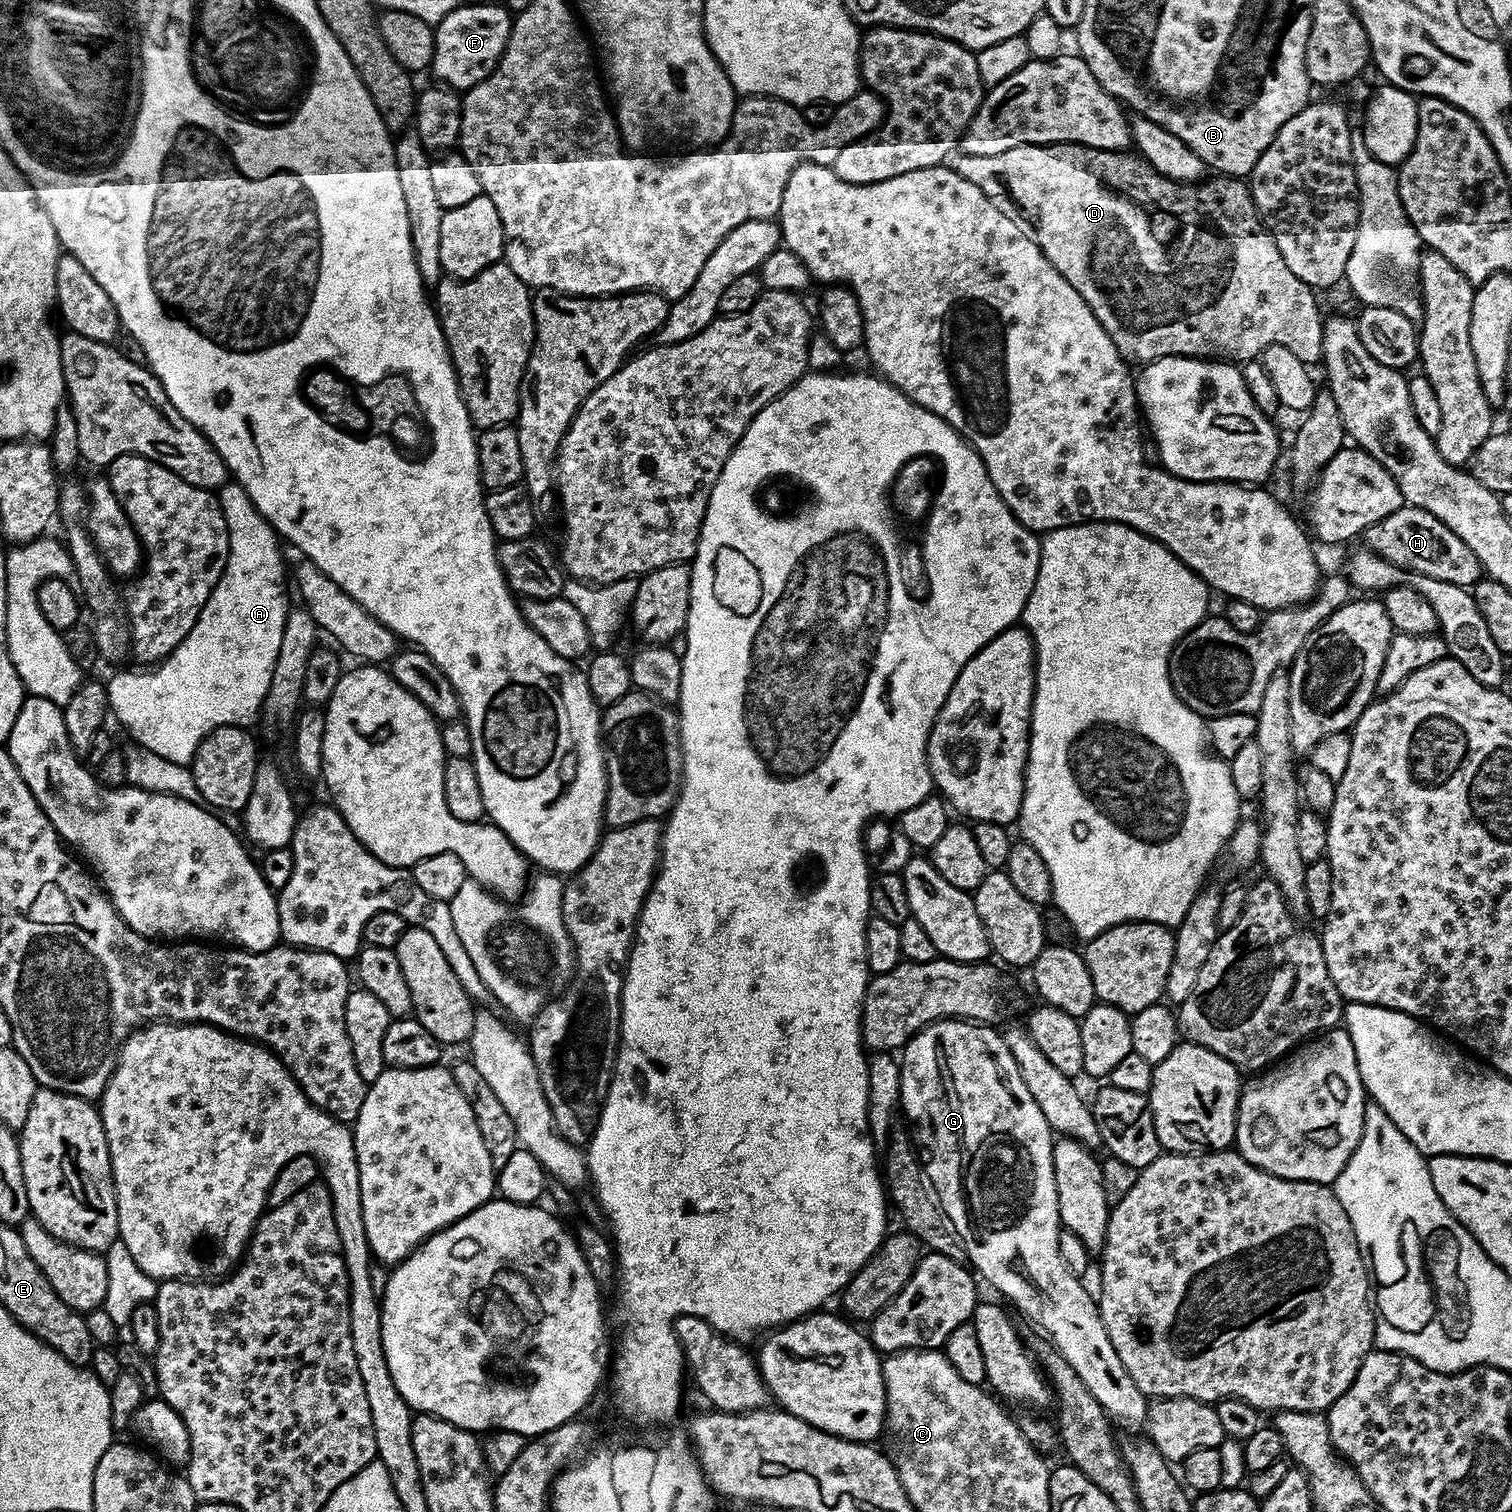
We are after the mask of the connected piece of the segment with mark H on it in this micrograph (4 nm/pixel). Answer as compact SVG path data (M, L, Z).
M1405 506L1394 510L1394 514L1382 518L1382 522L1364 531L1362 540L1383 560L1389 560L1394 566L1407 571L1417 572L1420 576L1438 578L1467 589L1482 579L1482 569L1474 550L1470 550L1470 546L1466 546L1466 542L1462 542L1462 538L1458 538L1450 526L1421 508Z

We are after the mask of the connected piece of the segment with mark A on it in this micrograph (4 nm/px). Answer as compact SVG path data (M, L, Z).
M229 482L219 489L220 505L224 511L226 518L226 526L228 527L228 537L230 538L230 546L228 547L228 561L224 567L222 578L218 582L218 586L214 586L214 590L210 594L210 598L206 602L206 606L202 610L202 614L198 618L198 622L194 622L194 630L190 630L190 634L174 649L173 652L160 661L159 664L149 667L147 670L136 670L140 672L116 672L109 680L106 680L108 690L108 706L114 713L114 720L121 724L130 735L133 736L135 743L141 748L150 750L154 754L158 754L158 758L166 758L175 764L185 766L191 765L194 754L198 750L198 746L203 742L215 728L225 728L231 724L237 726L251 725L251 720L261 715L264 707L264 699L270 690L270 678L274 674L274 662L278 662L278 650L282 646L282 630L286 626L286 618L290 611L288 599L285 596L285 579L284 564L280 561L280 548L278 537L271 524L264 519L263 514L254 506L254 502L250 502L250 498L246 494L246 490L241 484Z

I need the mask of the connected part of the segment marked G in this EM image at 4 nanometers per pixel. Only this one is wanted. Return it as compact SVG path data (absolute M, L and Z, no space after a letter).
M949 1018L935 1020L932 1024L927 1024L921 1032L916 1032L902 1049L904 1057L901 1055L898 1060L900 1066L899 1107L902 1112L904 1108L909 1122L912 1123L913 1129L911 1128L911 1131L914 1133L914 1143L924 1155L922 1160L924 1173L930 1178L934 1190L938 1190L938 1198L942 1198L942 1210L946 1210L950 1222L954 1222L954 1230L960 1236L960 1242L964 1249L968 1251L968 1264L975 1269L978 1276L978 1271L980 1271L981 1277L979 1276L979 1279L981 1281L983 1281L982 1279L989 1280L1006 1299L1013 1300L1041 1328L1039 1331L1052 1341L1052 1345L1060 1351L1062 1358L1066 1358L1066 1362L1070 1362L1070 1366L1074 1366L1074 1374L1078 1374L1078 1378L1082 1378L1082 1382L1086 1382L1086 1390L1090 1390L1090 1394L1094 1394L1094 1398L1117 1425L1120 1423L1124 1428L1136 1428L1140 1424L1141 1427L1148 1418L1149 1401L1142 1394L1142 1390L1138 1390L1134 1378L1130 1378L1130 1374L1126 1374L1126 1366L1122 1366L1122 1358L1118 1358L1118 1354L1110 1342L1110 1334L1106 1334L1106 1326L1100 1321L1100 1309L1093 1293L1091 1296L1080 1285L1082 1283L1081 1277L1073 1274L1060 1257L1058 1238L1062 1231L1062 1225L1058 1214L1058 1190L1054 1182L1054 1166L1052 1165L1054 1143L1052 1127L1048 1125L1046 1118L1042 1118L1042 1110L1038 1110L1038 1102L1034 1102L1034 1098L1030 1098L1030 1090L1026 1090L1026 1082L1022 1082L1022 1074L1018 1074L1018 1066L1006 1046L1003 1035L999 1031L996 1033L996 1030L995 1027L979 1022Z

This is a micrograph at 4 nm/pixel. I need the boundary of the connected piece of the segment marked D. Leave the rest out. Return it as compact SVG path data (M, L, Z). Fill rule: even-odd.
M1027 144L1014 146L1014 150L1002 150L1002 154L970 154L957 155L954 167L966 182L974 182L986 198L990 198L1006 214L1006 218L1014 218L1025 229L1036 245L1046 254L1046 258L1082 294L1086 306L1094 310L1094 318L1110 334L1118 354L1129 365L1143 366L1158 358L1167 356L1194 356L1202 360L1221 360L1224 362L1247 362L1255 360L1260 353L1270 346L1286 346L1297 358L1309 366L1319 365L1322 360L1322 330L1325 317L1320 316L1320 308L1316 305L1317 293L1298 274L1286 266L1286 258L1278 250L1274 238L1264 227L1256 203L1252 200L1251 187L1243 179L1213 175L1213 180L1203 182L1181 182L1158 174L1139 155L1131 151L1107 152L1097 148L1087 148L1081 144Z

